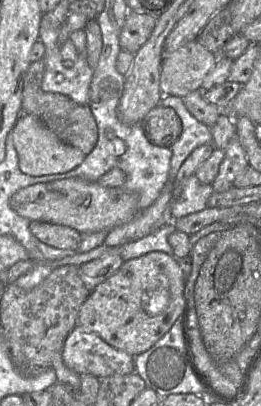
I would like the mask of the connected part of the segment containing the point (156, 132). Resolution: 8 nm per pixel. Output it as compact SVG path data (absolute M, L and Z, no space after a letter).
M161 104L152 108L141 122L144 133L155 146L171 148L182 133L182 122L176 112Z

